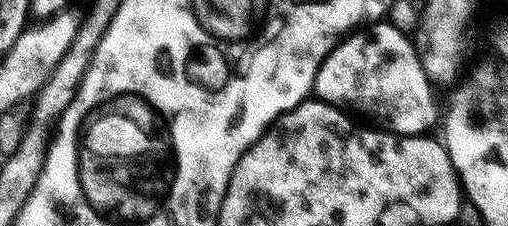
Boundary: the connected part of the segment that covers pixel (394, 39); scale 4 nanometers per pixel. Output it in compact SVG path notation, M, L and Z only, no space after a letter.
M376 22L369 28L372 28L369 32L360 30L341 39L332 53L324 59L316 75L315 95L328 104L351 110L353 113L361 112L372 119L369 121L383 126L387 131L395 132L398 136L418 136L427 133L428 127L438 120L436 96L432 93L434 91L432 81L422 70L422 62L416 53L415 43L405 33L399 32L387 22Z

